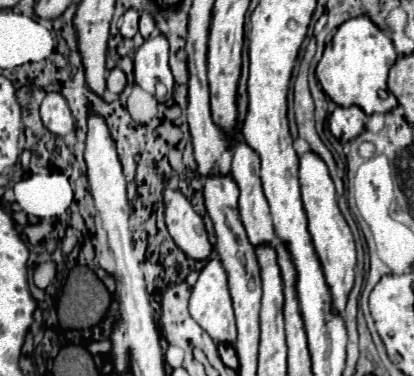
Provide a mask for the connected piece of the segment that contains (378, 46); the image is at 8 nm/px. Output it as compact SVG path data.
M358 16L346 20L338 28L332 42L324 50L322 60L316 66L316 78L326 96L338 106L360 106L366 112L366 116L376 112L386 114L398 106L398 100L394 96L382 100L378 92L386 90L388 70L392 68L396 58L398 56L390 38L378 26L374 26L370 18Z

